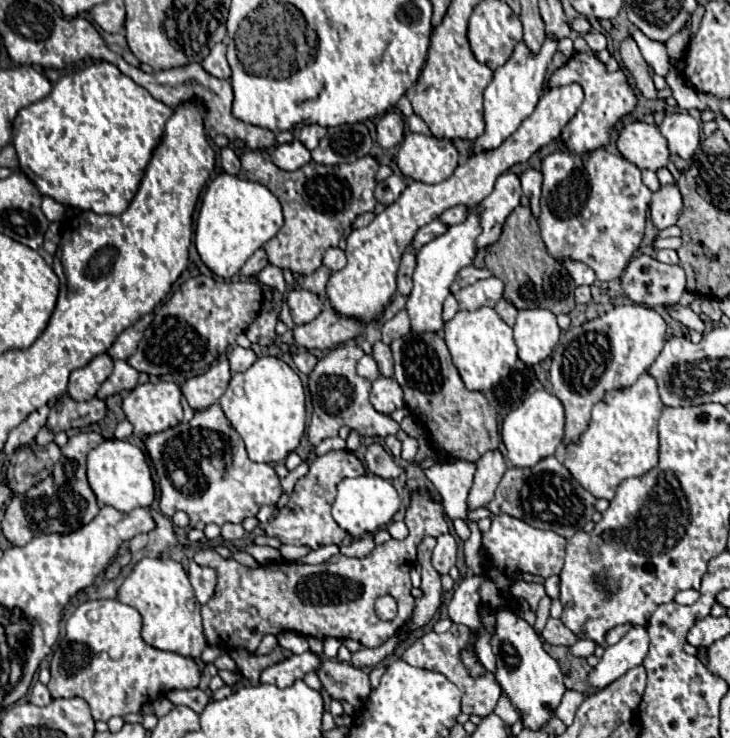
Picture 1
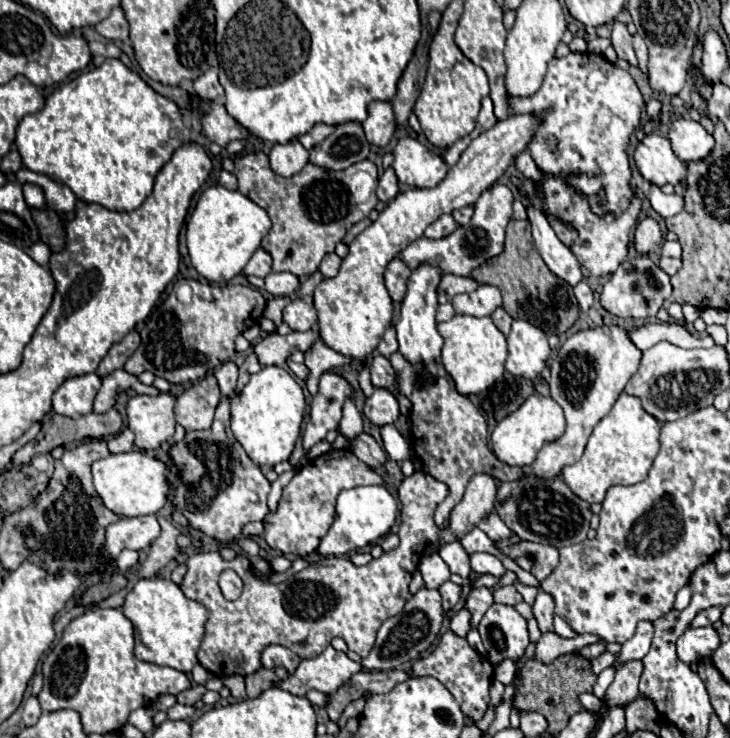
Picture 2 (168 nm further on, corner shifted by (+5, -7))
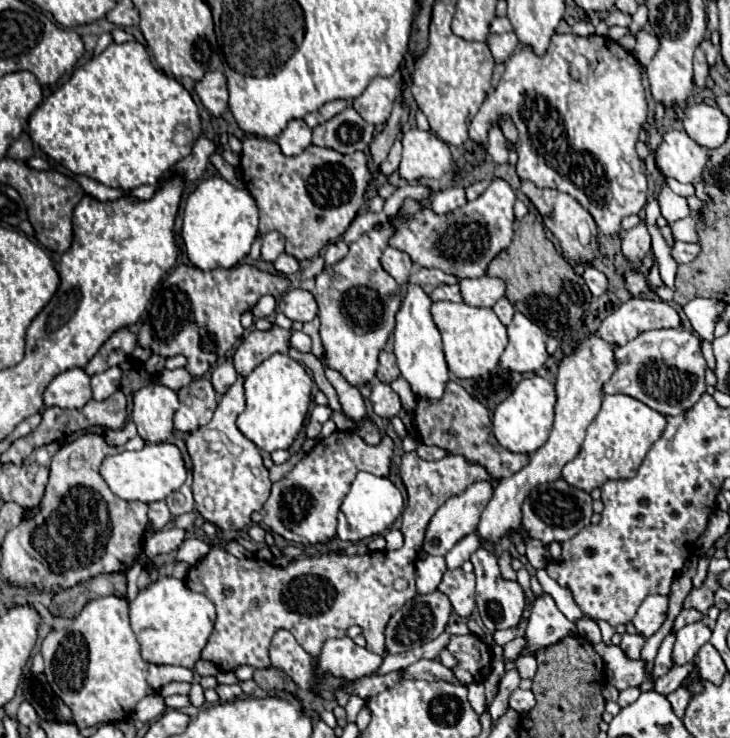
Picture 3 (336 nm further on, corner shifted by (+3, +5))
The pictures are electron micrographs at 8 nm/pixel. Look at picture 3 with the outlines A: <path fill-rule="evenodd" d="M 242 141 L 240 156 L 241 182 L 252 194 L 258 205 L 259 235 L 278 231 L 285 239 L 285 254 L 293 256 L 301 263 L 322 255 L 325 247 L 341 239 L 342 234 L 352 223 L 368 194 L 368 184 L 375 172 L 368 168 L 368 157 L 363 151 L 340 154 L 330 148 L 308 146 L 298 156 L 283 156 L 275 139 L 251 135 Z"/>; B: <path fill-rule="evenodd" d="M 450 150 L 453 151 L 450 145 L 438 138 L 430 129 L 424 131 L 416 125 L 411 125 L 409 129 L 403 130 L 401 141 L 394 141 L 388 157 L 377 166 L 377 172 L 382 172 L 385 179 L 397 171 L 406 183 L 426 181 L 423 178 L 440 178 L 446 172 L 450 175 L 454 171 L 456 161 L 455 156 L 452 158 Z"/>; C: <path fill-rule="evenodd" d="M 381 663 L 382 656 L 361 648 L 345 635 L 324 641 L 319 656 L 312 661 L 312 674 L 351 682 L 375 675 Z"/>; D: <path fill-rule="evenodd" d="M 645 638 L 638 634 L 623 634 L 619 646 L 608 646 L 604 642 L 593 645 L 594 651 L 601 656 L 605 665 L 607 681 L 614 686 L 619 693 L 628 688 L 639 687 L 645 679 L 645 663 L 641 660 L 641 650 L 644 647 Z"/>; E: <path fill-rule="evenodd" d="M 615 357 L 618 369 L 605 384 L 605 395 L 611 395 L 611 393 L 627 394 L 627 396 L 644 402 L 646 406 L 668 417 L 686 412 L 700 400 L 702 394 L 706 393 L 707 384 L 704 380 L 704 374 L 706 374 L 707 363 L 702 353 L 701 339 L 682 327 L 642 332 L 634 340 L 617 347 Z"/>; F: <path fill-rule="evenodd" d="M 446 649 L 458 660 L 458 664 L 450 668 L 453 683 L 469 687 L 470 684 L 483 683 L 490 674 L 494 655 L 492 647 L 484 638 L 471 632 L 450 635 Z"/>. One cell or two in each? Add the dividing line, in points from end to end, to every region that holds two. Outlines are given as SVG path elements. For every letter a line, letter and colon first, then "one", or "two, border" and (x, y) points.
A: one
B: two, border (401, 141), (402, 150), (397, 170)
C: one
D: two, border (618, 647), (629, 659), (640, 659)
E: one
F: one

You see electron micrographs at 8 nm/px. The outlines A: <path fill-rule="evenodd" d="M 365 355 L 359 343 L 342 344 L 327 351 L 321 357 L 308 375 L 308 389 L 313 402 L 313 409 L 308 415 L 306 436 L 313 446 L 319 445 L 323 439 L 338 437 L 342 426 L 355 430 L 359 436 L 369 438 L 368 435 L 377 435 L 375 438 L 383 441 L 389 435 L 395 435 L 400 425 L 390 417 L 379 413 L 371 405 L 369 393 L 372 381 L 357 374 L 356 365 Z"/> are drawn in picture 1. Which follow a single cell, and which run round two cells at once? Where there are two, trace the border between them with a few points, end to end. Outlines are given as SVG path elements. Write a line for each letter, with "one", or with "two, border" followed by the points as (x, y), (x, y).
A: one

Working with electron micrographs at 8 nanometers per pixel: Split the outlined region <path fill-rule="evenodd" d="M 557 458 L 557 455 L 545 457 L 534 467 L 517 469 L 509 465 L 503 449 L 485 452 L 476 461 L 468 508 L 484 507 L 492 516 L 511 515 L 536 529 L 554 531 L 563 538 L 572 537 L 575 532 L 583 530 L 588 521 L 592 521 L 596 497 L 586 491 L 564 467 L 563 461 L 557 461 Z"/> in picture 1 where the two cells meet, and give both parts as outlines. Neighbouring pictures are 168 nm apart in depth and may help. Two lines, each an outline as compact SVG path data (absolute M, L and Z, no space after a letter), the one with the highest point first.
M501 448L490 450L481 455L476 461L473 486L471 486L468 508L476 509L489 504L494 497L495 490L508 469L505 451Z
M557 455L545 457L534 467L521 469L509 465L493 499L486 506L492 516L511 515L536 529L554 531L563 538L572 537L575 532L583 530L596 511L596 497L586 491L564 467L563 461L557 461L557 458Z

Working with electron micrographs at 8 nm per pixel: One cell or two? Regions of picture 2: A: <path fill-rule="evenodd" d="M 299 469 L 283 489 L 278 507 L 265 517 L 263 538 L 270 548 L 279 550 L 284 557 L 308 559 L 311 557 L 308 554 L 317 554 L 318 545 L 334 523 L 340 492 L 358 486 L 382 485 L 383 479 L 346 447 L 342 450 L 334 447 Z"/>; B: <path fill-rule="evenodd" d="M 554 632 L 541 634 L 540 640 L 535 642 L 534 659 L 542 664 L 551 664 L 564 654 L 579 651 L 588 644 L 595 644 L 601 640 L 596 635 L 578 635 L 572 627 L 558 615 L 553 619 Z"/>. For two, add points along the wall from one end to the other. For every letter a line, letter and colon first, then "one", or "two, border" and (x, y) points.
A: one
B: two, border (554, 633), (569, 638), (579, 635)

